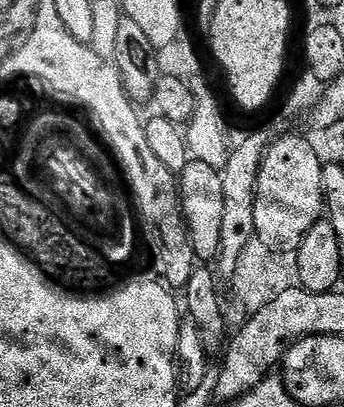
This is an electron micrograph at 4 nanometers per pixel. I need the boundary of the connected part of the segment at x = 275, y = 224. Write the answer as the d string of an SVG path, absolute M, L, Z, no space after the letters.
M284 136L273 139L264 155L258 174L256 201L254 202L254 226L256 236L275 250L295 250L302 238L322 218L324 195L322 194L322 170L324 164L308 140L300 136Z

